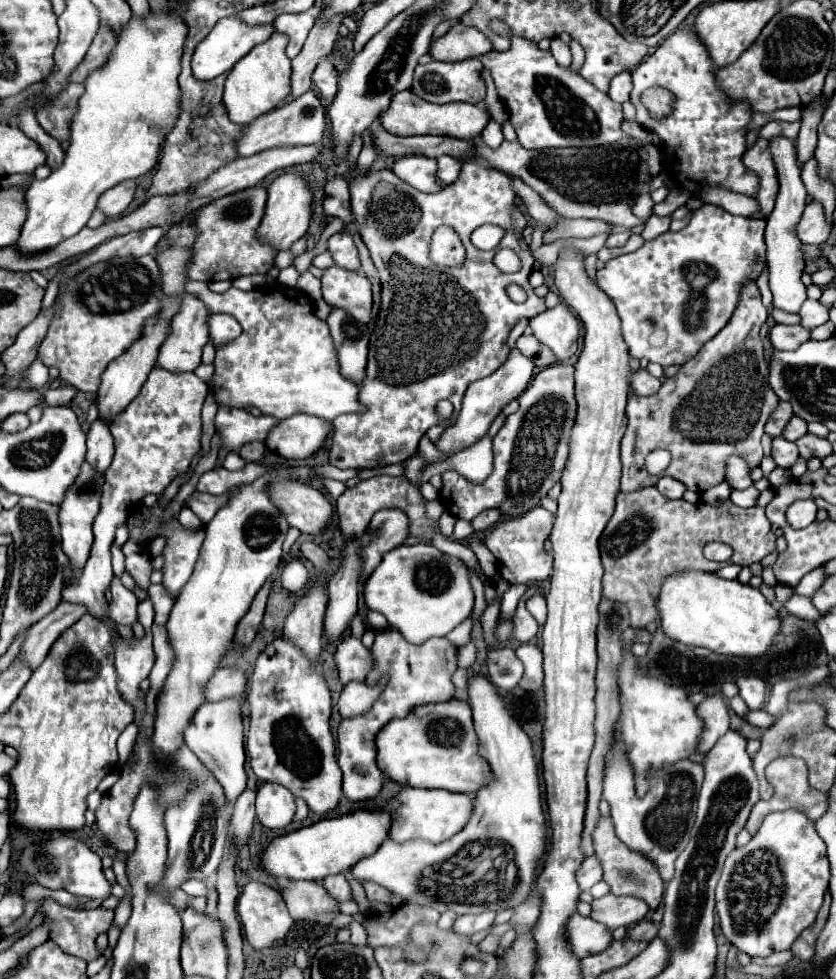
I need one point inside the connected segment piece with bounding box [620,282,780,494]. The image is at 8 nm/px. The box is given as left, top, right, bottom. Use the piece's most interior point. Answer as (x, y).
(717, 405)

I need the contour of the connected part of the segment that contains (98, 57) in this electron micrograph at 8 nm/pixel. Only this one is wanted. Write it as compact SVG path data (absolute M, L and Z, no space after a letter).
M100 26L96 38L92 40L88 54L84 56L84 60L80 62L80 66L72 72L72 76L68 80L70 82L84 82L92 70L102 68L108 62L114 44L116 44L116 36L112 34L112 30L108 26Z

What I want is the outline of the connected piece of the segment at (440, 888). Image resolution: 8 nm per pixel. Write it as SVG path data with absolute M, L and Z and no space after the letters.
M484 676L470 678L468 696L480 740L478 754L488 762L494 776L492 782L476 792L470 822L456 836L440 844L424 840L398 844L388 838L372 856L358 860L350 868L354 880L360 884L376 882L414 904L432 906L438 912L452 910L458 916L516 908L532 890L534 870L546 844L538 766L530 738L504 708L496 686Z

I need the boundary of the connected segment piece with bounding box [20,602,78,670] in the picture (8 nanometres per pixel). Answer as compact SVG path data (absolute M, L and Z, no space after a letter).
M60 602L56 610L52 610L48 616L36 622L36 626L28 630L28 638L22 644L20 654L24 656L24 660L32 670L44 662L44 658L48 656L52 644L60 638L60 634L78 620L76 610L78 610L76 604Z

